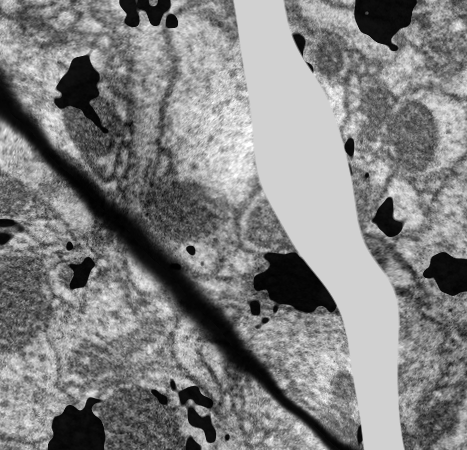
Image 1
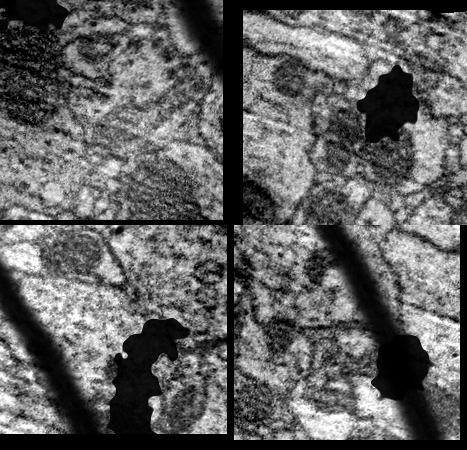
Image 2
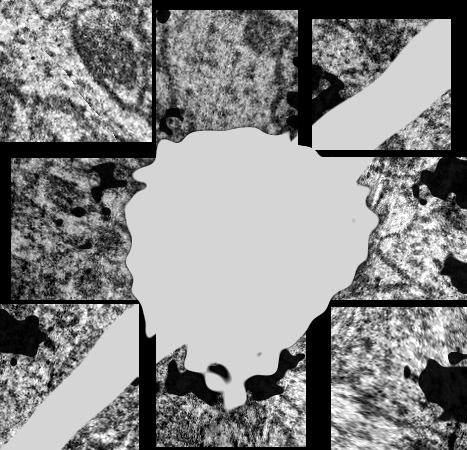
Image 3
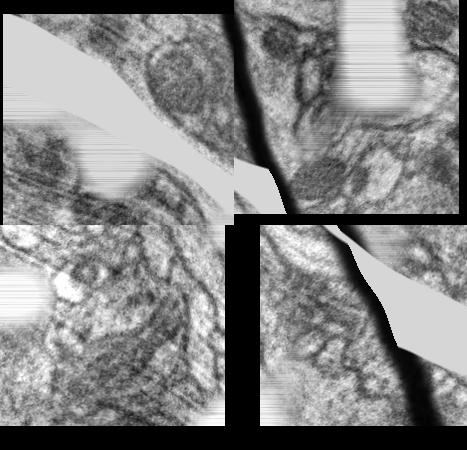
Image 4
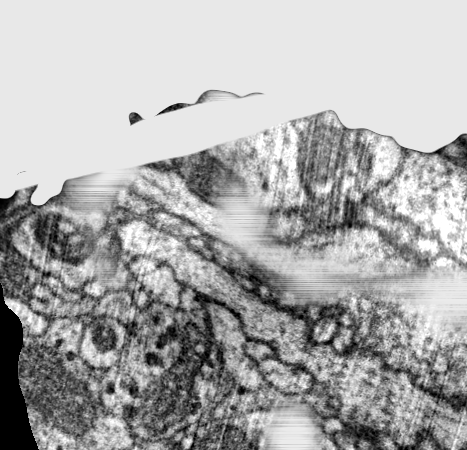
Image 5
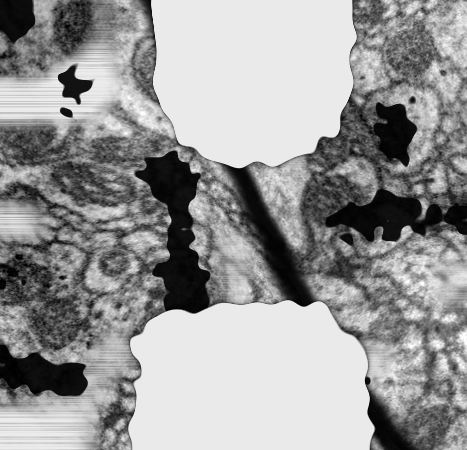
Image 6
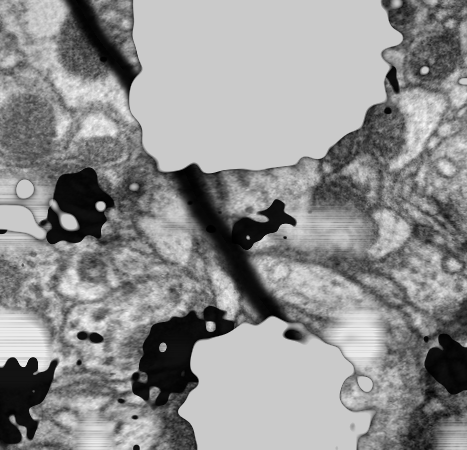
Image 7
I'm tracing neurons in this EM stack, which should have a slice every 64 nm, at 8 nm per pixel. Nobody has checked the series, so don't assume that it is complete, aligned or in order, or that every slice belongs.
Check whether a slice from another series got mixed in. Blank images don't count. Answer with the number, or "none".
none

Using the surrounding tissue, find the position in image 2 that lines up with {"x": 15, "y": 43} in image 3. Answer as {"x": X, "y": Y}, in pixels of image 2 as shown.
{"x": 293, "y": 273}

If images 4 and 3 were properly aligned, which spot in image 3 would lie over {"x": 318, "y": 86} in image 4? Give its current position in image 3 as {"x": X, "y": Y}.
{"x": 293, "y": 77}

